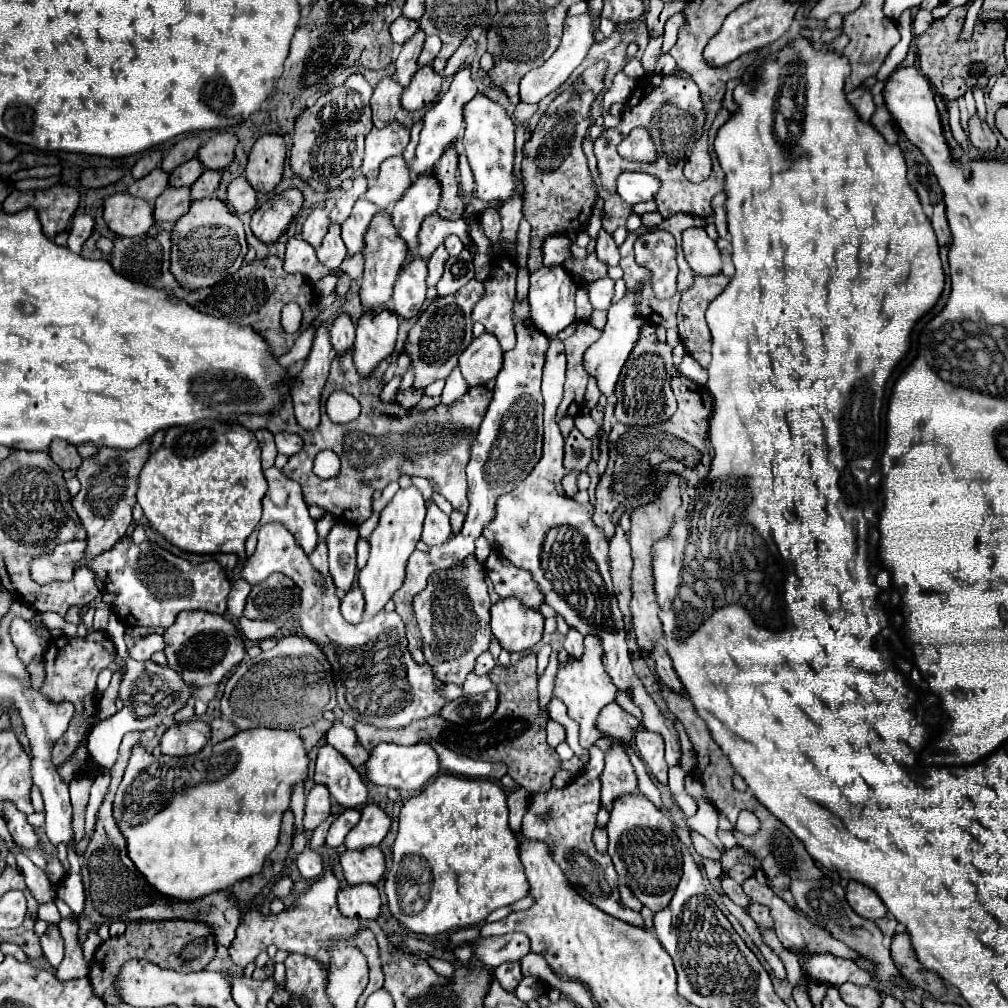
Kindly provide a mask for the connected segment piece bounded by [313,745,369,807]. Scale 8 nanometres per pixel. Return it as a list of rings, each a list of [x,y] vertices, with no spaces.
[[[329,745],[319,749],[313,779],[315,783],[325,785],[333,799],[343,807],[363,807],[369,799],[359,771],[355,771],[355,767],[351,767],[351,763]]]

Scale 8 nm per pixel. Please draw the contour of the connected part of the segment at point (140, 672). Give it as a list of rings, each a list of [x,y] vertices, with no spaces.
[[[127,655],[123,659],[125,659],[125,677],[121,683],[121,693],[119,693],[123,701],[123,709],[115,713],[113,717],[97,721],[97,725],[91,729],[89,739],[87,739],[89,755],[99,767],[111,767],[117,761],[117,749],[125,733],[153,729],[153,723],[161,719],[169,719],[175,711],[179,711],[187,703],[193,691],[169,667],[161,667],[153,661],[135,661]]]

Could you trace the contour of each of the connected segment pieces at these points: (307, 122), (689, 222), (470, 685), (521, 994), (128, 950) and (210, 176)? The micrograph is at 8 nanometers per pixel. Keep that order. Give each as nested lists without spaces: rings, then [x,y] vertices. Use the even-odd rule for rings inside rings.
[[[351,75],[341,87],[321,95],[319,101],[303,113],[295,123],[295,141],[291,147],[291,169],[313,191],[327,193],[339,189],[345,179],[351,179],[363,159],[363,139],[371,131],[371,107],[369,99],[373,87],[363,75]],[[307,113],[311,119],[307,119]]]
[[[679,211],[679,213],[671,215],[669,219],[665,219],[665,221],[659,225],[659,229],[673,233],[675,239],[677,239],[677,245],[679,245],[679,243],[681,243],[681,231],[685,231],[685,229],[689,229],[689,227],[705,227],[705,225],[707,225],[707,219],[705,219],[705,217],[697,217],[697,215],[681,213],[681,211]]]
[[[471,673],[469,677],[467,677],[467,681],[465,681],[465,685],[463,685],[463,689],[467,691],[467,693],[485,693],[485,691],[489,691],[493,687],[493,683],[491,683],[491,679],[485,675],[485,677],[477,677],[475,673]]]
[[[525,977],[521,983],[519,983],[519,987],[517,987],[517,991],[515,991],[515,995],[521,999],[521,1001],[525,1001],[525,1003],[529,1003],[529,1001],[533,1001],[533,999],[539,999],[541,995],[545,995],[547,993],[547,985],[545,985],[545,981],[541,979],[541,977]]]
[[[133,921],[127,925],[125,933],[119,937],[111,937],[103,941],[91,963],[89,963],[89,981],[93,985],[93,993],[109,1005],[109,983],[117,977],[119,967],[133,959],[145,957],[163,969],[175,969],[181,973],[203,971],[209,961],[215,957],[215,939],[207,925],[191,923],[191,921]]]
[[[203,171],[203,175],[191,187],[191,201],[199,201],[199,199],[205,199],[205,197],[211,197],[219,187],[219,179],[221,179],[221,173]]]

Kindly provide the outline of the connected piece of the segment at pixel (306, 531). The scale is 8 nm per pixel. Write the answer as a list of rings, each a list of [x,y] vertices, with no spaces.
[[[269,467],[265,471],[265,479],[269,483],[269,491],[263,497],[263,517],[261,517],[256,527],[257,530],[249,536],[245,543],[247,556],[251,556],[255,551],[258,529],[260,529],[261,525],[267,525],[267,523],[281,523],[283,527],[287,527],[295,535],[295,539],[301,545],[301,549],[309,555],[311,551],[315,551],[315,547],[319,543],[319,537],[317,537],[316,522],[309,517],[309,511],[307,511],[307,505],[303,501],[301,491],[299,491],[299,485],[291,483],[277,467]]]

